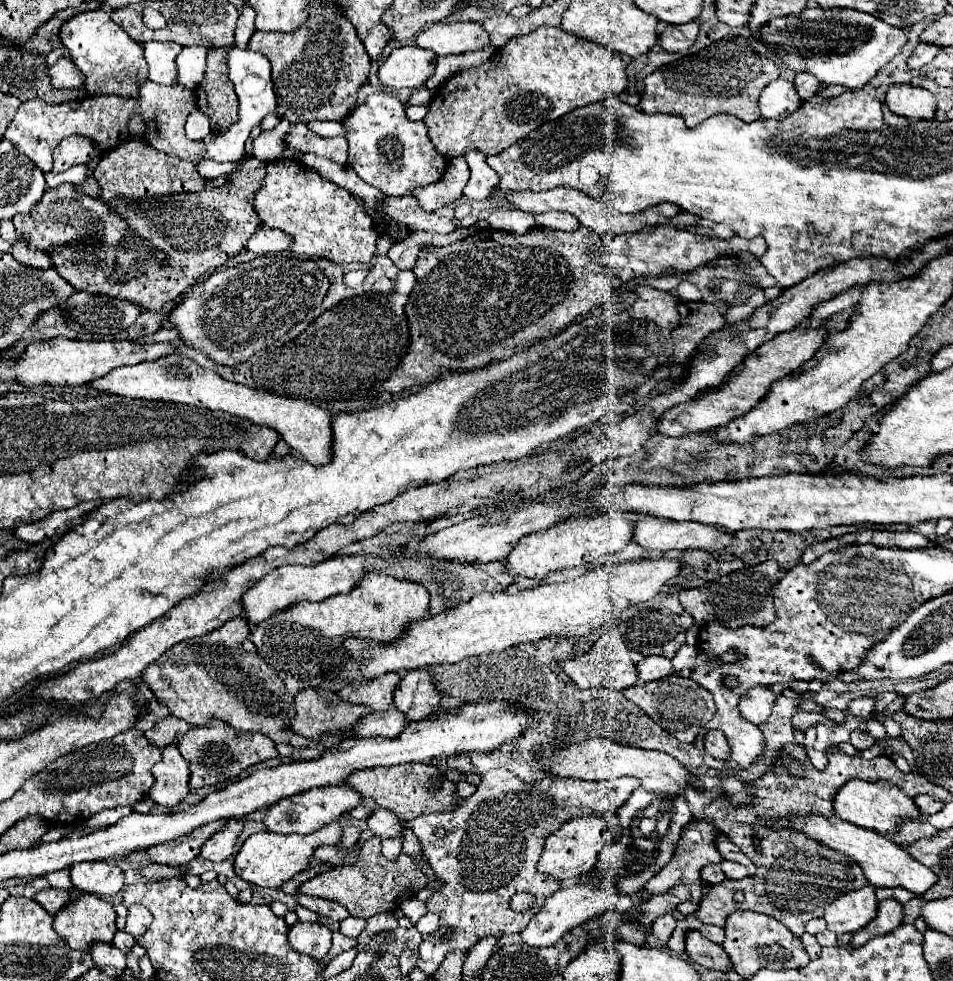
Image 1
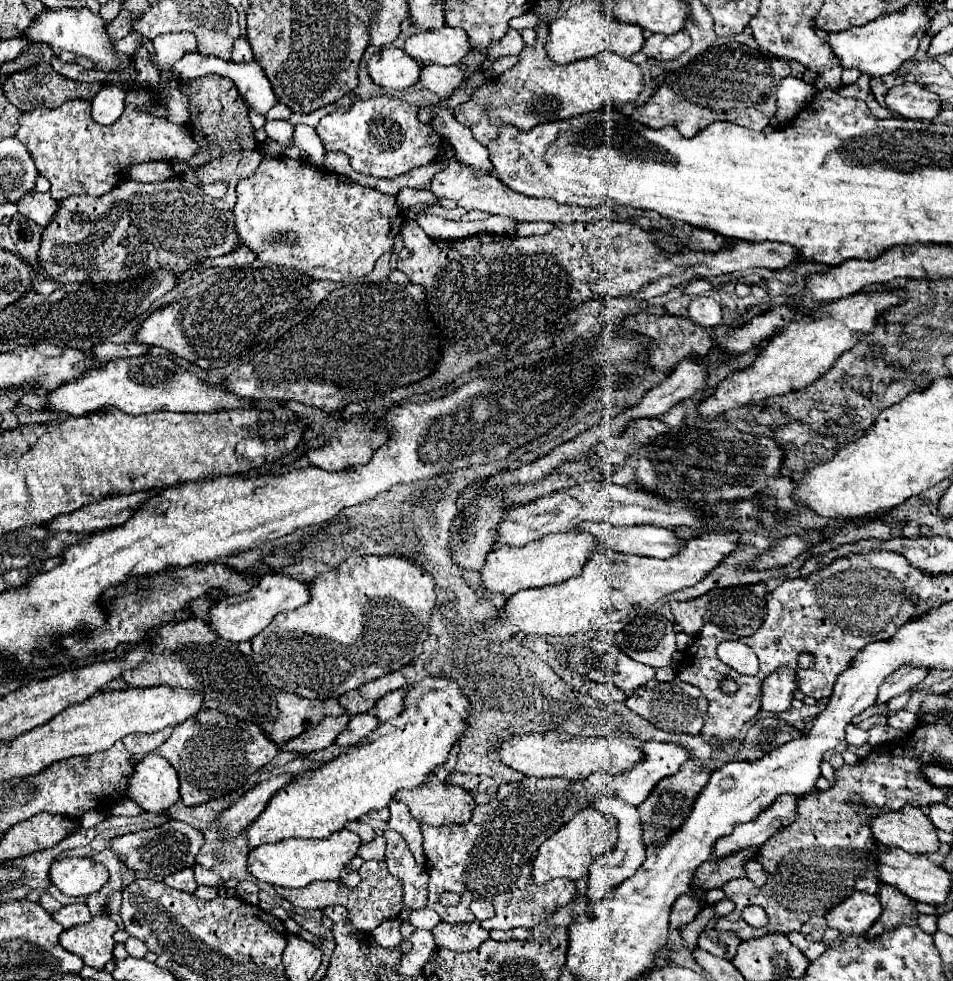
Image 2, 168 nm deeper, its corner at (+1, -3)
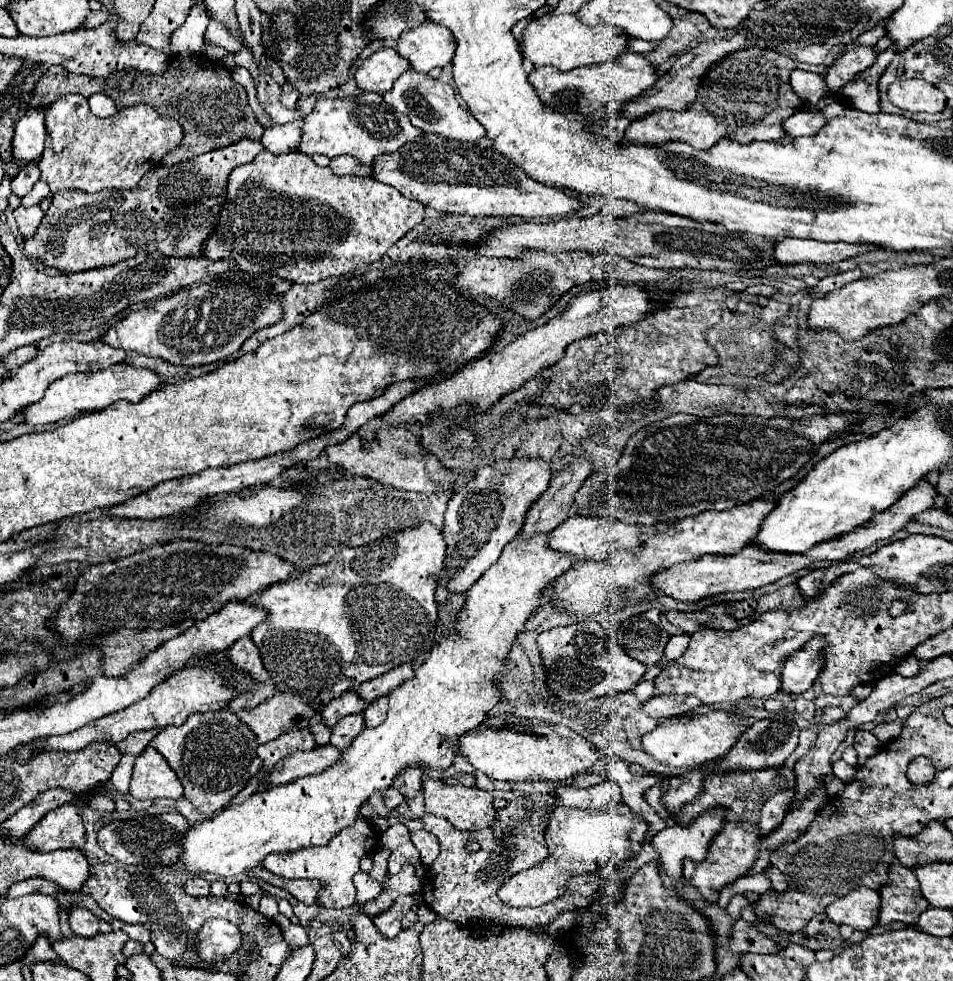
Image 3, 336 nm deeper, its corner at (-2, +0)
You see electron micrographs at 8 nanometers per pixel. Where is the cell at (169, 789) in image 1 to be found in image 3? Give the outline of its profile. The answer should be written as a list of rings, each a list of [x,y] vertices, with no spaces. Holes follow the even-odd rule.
[[[147,747],[135,761],[129,793],[135,799],[179,799],[183,795],[183,785],[163,755]]]

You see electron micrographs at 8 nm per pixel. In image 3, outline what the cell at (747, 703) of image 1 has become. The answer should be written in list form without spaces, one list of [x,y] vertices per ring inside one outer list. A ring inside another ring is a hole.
[[[815,637],[807,647],[803,647],[799,653],[793,653],[783,667],[781,673],[781,691],[789,695],[799,695],[807,691],[813,681],[817,679],[823,659],[821,659],[823,641]]]

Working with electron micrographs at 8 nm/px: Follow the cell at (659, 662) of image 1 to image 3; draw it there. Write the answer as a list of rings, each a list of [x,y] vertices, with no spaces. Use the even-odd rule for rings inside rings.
[[[579,621],[573,625],[543,631],[537,637],[537,643],[547,669],[547,683],[563,701],[583,703],[603,695],[629,691],[641,683],[647,671],[647,665],[631,661],[631,657],[627,657],[627,653],[623,653],[623,649],[619,649],[619,645],[595,621]]]

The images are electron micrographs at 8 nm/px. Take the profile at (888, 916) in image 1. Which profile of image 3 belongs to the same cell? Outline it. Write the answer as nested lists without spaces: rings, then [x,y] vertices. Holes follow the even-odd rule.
[[[897,859],[889,865],[889,881],[879,891],[879,895],[881,895],[879,925],[887,925],[891,921],[911,925],[929,907],[925,903],[925,897],[921,895],[913,871],[903,867]]]

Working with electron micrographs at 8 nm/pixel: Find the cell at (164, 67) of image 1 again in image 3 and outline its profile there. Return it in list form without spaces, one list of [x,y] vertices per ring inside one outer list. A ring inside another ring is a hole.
[[[197,5],[195,9],[191,9],[191,13],[187,15],[187,21],[175,33],[171,33],[171,43],[169,43],[171,55],[189,57],[193,53],[201,53],[203,33],[207,23],[209,23],[209,17],[205,15],[203,5]]]

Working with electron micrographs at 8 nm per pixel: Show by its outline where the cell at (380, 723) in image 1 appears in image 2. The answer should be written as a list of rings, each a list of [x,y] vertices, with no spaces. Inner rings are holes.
[[[356,714],[348,722],[346,730],[342,730],[336,738],[338,746],[354,746],[360,738],[368,736],[378,726],[378,720],[374,714]]]

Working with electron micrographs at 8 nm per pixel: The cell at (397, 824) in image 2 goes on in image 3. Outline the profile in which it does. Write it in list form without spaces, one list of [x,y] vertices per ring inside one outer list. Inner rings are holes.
[[[417,767],[417,769],[407,769],[407,771],[403,771],[403,773],[395,779],[393,787],[395,787],[399,793],[403,793],[403,797],[405,797],[407,803],[421,791],[421,775],[423,775],[423,769]]]

